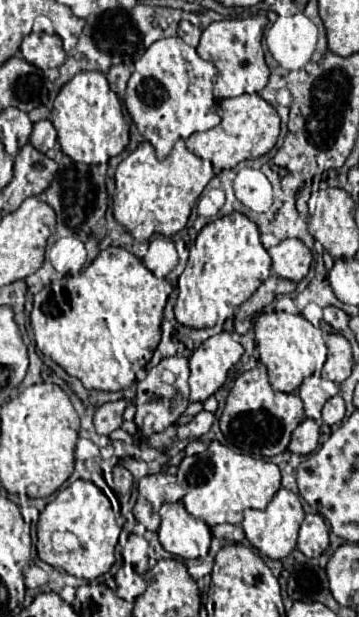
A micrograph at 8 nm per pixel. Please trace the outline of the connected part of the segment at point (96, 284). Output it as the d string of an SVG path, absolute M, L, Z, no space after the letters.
M109 246L77 276L65 276L45 286L33 302L31 326L37 348L57 362L69 376L83 382L87 390L125 390L135 380L137 370L145 368L161 340L161 318L171 286L165 278L157 278L143 262L119 246Z

